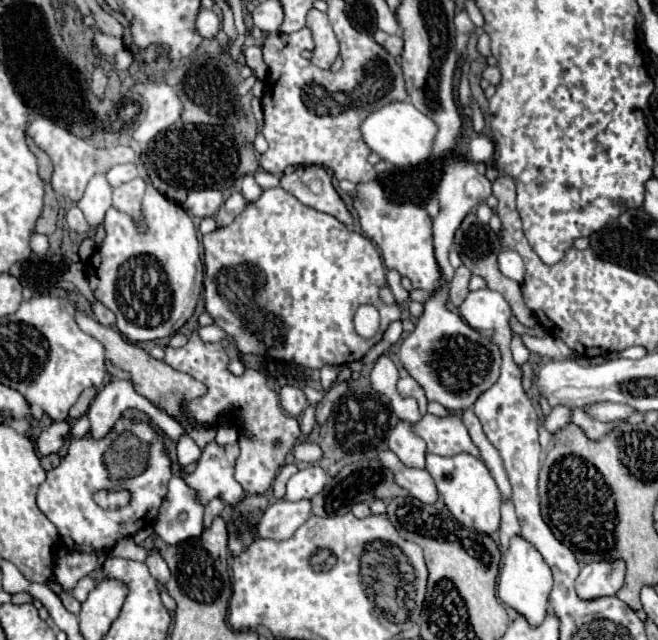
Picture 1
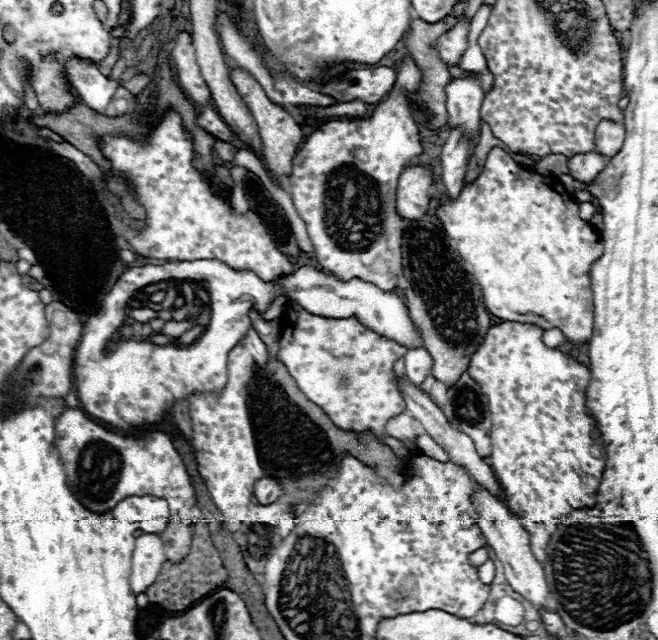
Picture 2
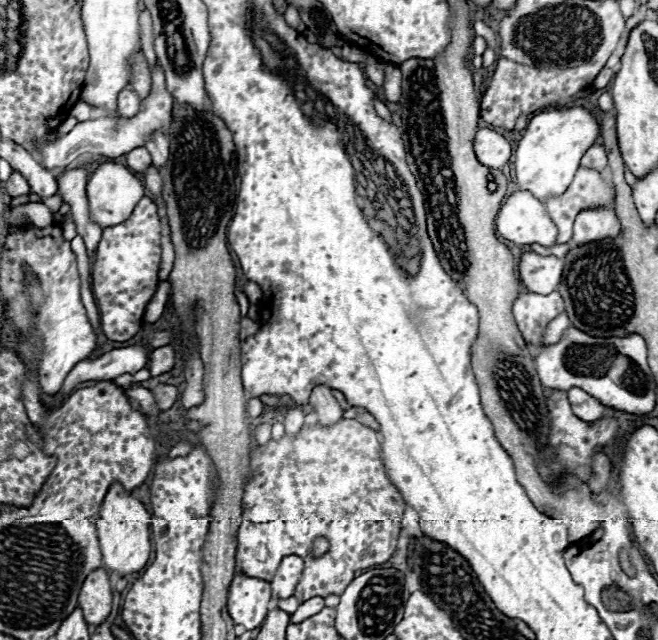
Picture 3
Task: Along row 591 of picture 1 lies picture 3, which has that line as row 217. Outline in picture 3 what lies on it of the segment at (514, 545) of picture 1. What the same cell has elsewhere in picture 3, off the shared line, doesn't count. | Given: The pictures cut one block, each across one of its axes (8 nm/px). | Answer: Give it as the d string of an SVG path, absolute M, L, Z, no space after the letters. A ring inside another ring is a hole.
M516 190L500 208L496 218L496 230L502 238L514 244L556 244L556 226L546 212L544 202L528 194L528 190Z

